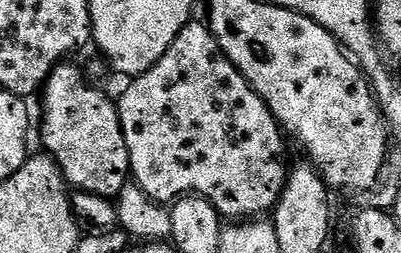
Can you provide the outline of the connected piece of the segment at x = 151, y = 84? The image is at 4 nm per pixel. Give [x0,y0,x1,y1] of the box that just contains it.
[117,20,289,220]

